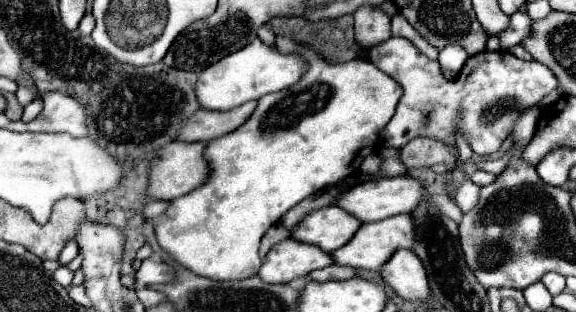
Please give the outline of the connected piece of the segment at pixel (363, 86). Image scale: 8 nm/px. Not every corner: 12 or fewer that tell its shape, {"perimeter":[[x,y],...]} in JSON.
{"perimeter":[[309,45],[205,151],[207,183],[155,221],[209,279],[261,267],[267,229],[357,175],[403,93]]}

